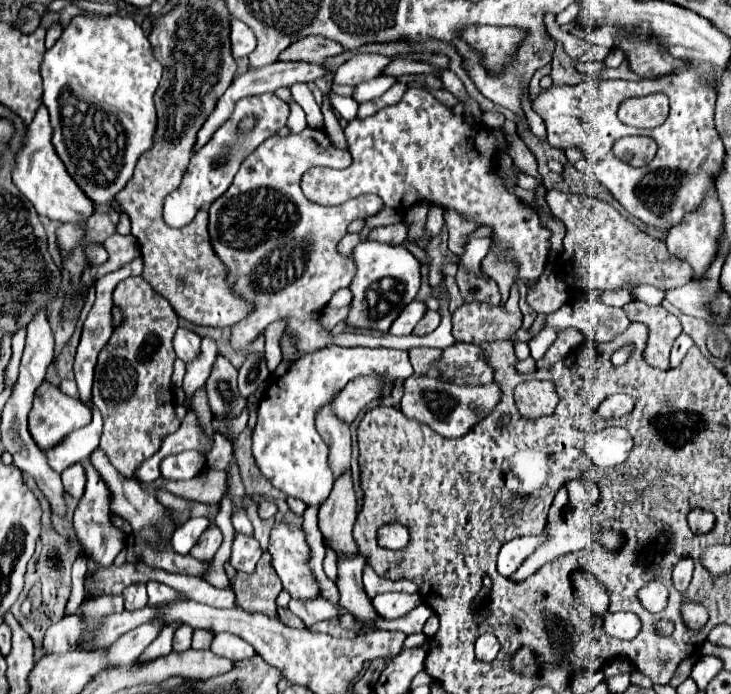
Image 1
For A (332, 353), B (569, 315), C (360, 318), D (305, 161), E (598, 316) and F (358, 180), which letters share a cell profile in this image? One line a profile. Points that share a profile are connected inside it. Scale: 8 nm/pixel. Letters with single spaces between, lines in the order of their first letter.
A
B E
C
D
F

